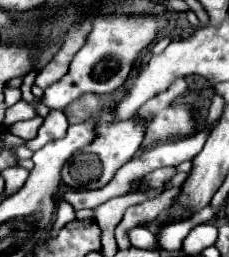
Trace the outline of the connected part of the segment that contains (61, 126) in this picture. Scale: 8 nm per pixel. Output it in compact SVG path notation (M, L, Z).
M51 110L51 112L47 114L43 126L39 128L37 138L33 138L33 140L27 142L27 148L35 152L35 150L43 148L47 142L57 140L57 138L63 138L65 132L67 132L67 126L69 126L69 124L67 124L65 114L63 114L61 110Z

